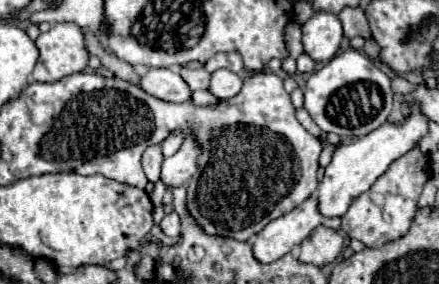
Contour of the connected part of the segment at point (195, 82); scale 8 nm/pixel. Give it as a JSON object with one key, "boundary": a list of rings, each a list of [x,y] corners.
{"boundary":[[[181,68],[179,74],[183,76],[183,80],[191,86],[191,90],[207,90],[209,82],[211,82],[211,74],[203,68],[199,70],[187,70],[187,68]]]}

